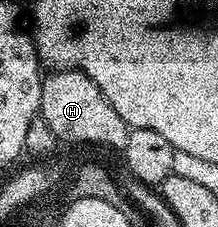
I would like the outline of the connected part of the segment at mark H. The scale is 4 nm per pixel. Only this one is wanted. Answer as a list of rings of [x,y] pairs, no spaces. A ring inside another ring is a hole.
[[[56,70],[44,77],[39,113],[60,143],[88,142],[97,148],[113,144],[118,152],[127,143],[129,128],[125,120],[113,112],[113,104],[105,100],[101,88],[97,88],[97,84],[80,70]]]

